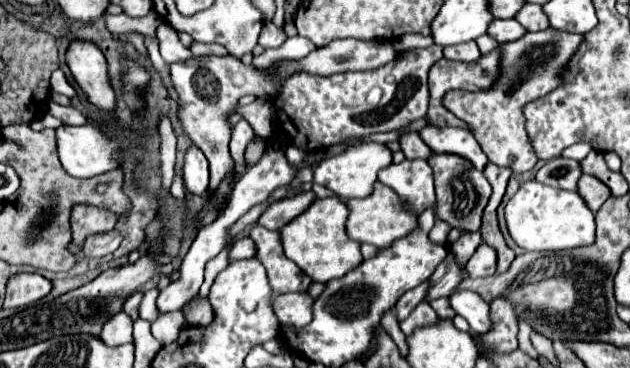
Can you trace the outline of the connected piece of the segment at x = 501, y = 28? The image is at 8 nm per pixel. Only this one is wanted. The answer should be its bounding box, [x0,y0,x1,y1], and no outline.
[488,20,526,44]

